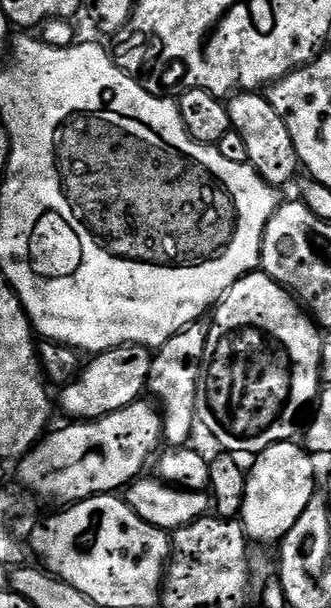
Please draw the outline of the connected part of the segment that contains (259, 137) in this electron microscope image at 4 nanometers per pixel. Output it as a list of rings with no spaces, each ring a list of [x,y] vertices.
[[[240,91],[227,102],[232,132],[242,135],[246,142],[247,164],[253,165],[266,183],[283,187],[296,169],[301,168],[298,155],[294,151],[294,139],[290,139],[290,131],[286,131],[286,123],[282,123],[282,115],[270,107],[267,96],[260,91]]]

